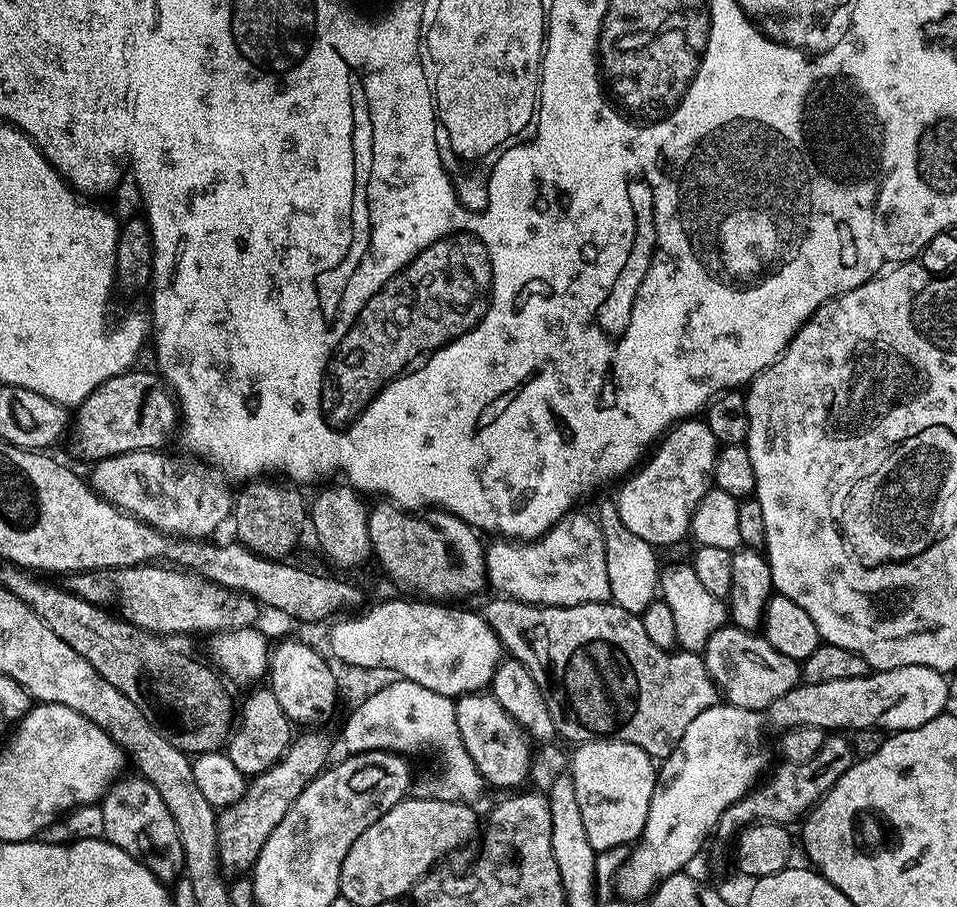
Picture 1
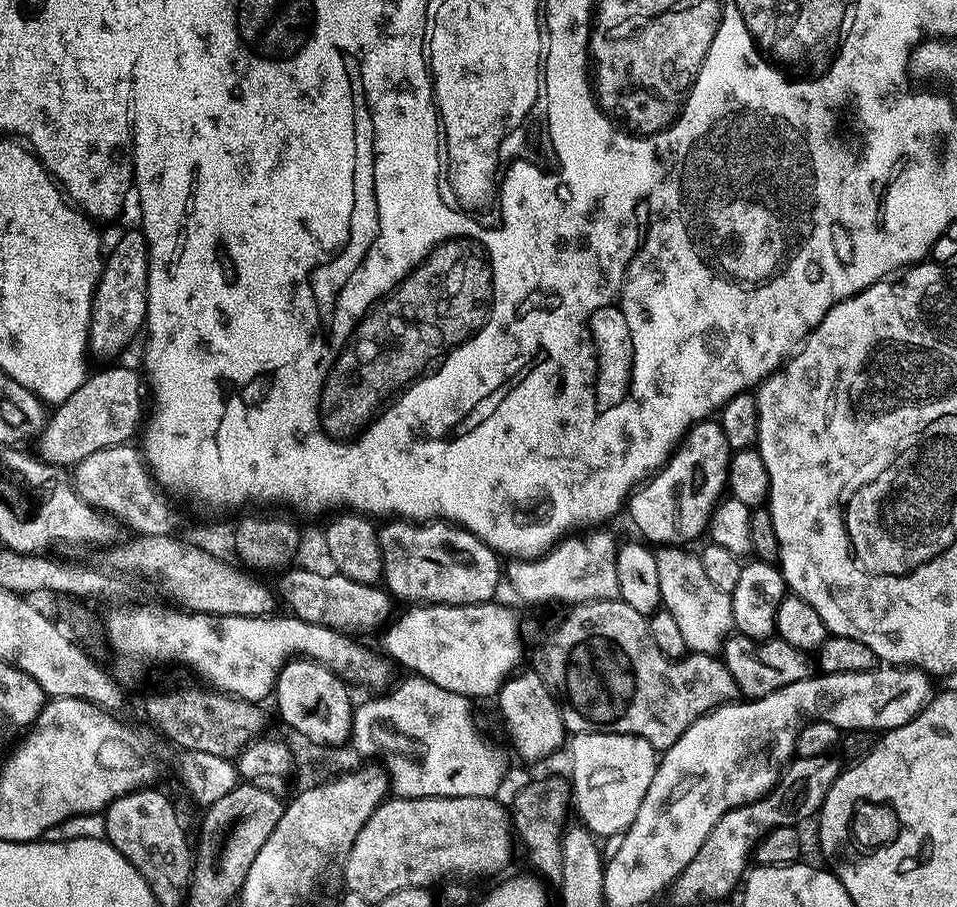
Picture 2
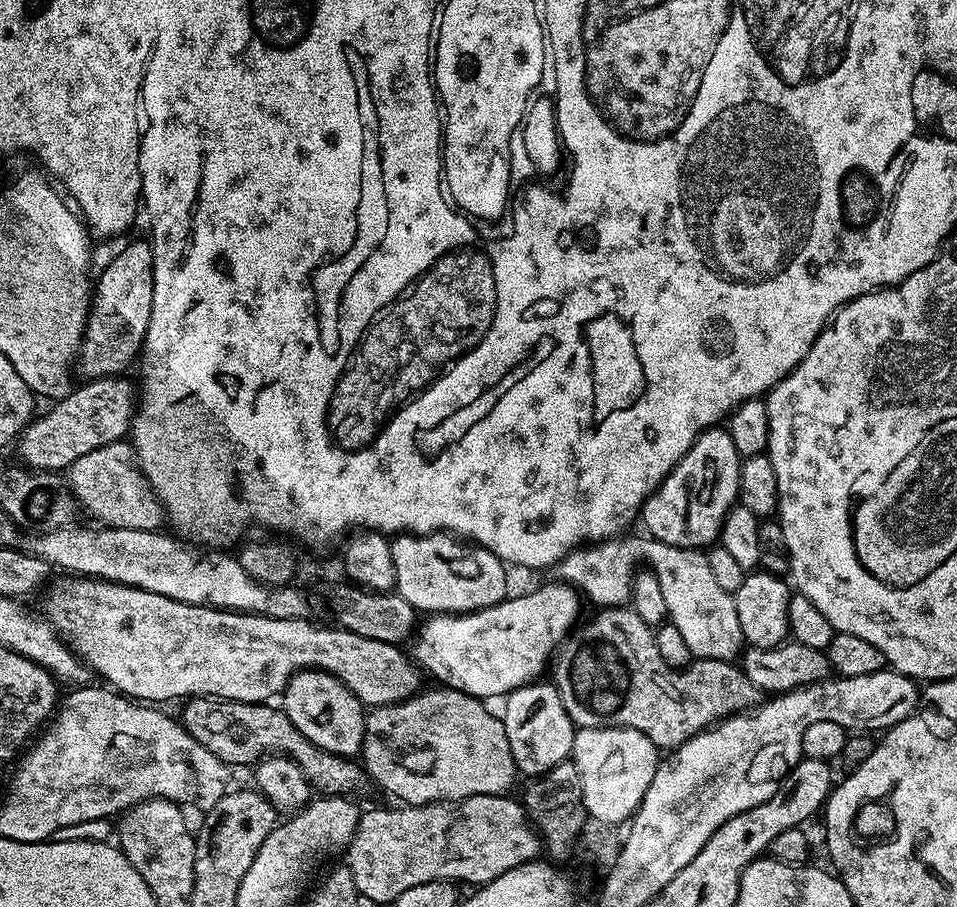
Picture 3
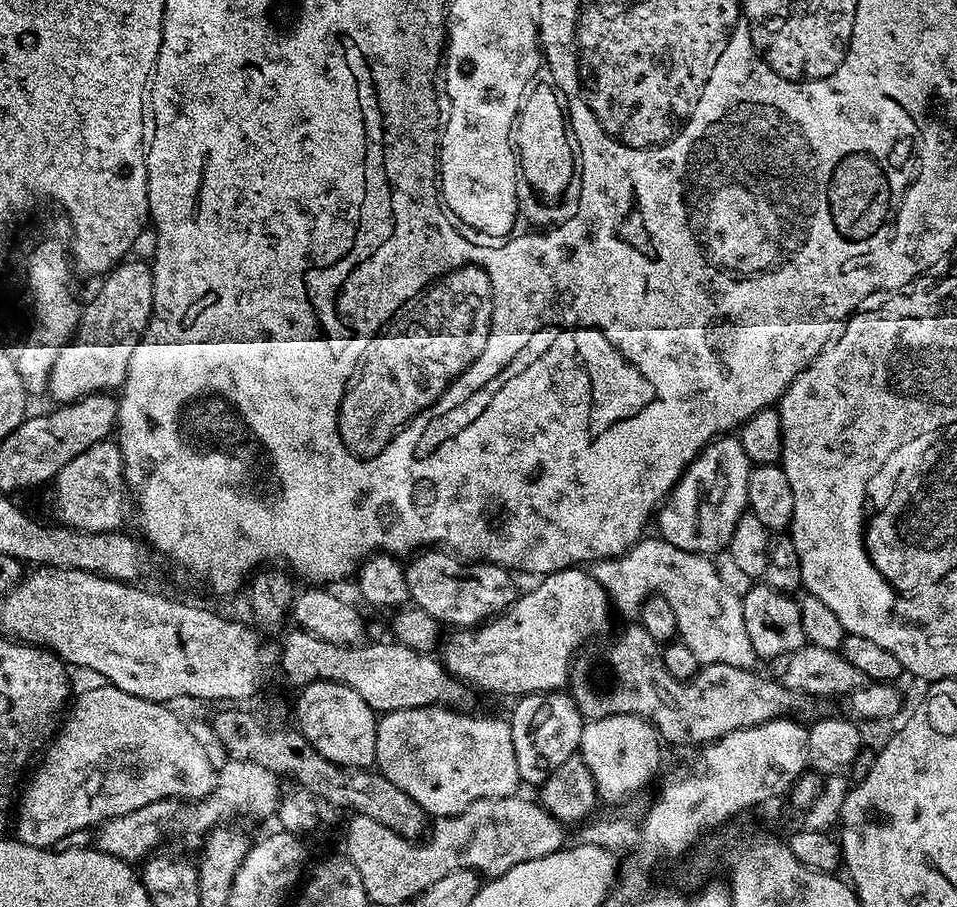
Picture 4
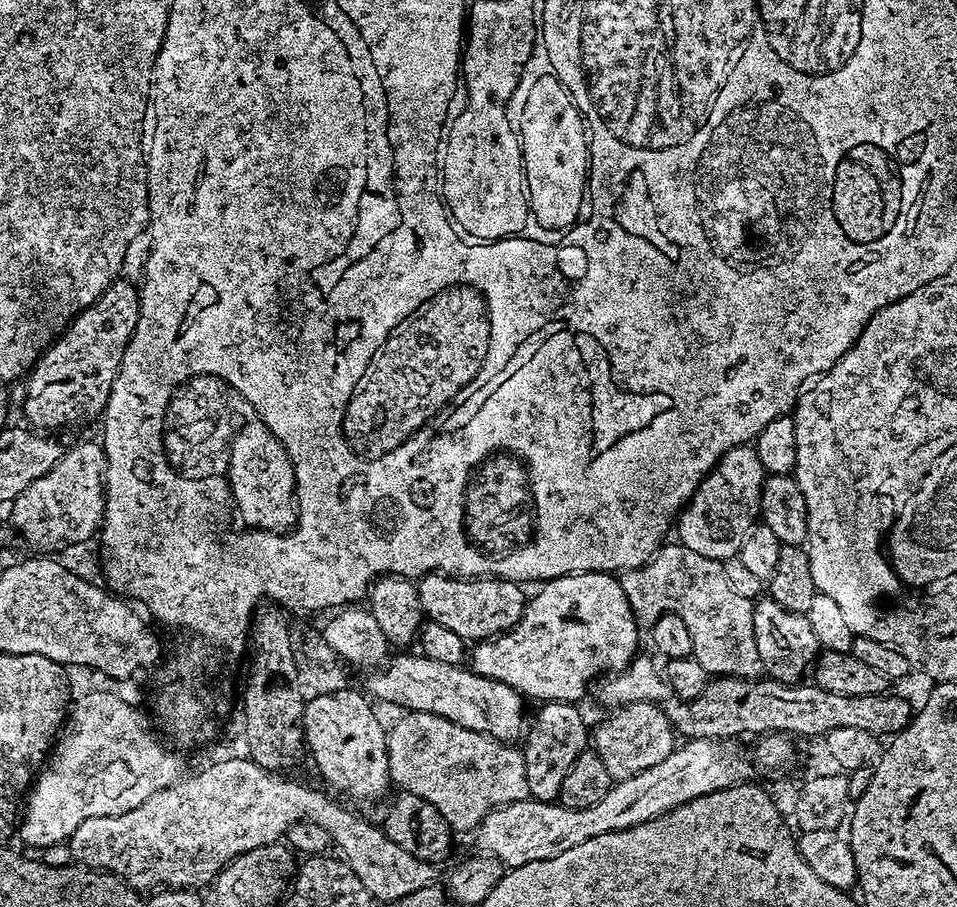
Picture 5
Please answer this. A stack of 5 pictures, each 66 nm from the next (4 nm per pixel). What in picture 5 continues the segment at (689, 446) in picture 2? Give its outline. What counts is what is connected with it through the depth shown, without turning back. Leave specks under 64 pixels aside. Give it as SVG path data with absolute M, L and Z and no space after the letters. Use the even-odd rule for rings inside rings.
M755 447L731 448L700 481L691 500L679 513L679 543L694 550L694 554L702 554L702 558L721 562L733 559L739 553L741 537L752 531L754 521L759 517L765 475Z

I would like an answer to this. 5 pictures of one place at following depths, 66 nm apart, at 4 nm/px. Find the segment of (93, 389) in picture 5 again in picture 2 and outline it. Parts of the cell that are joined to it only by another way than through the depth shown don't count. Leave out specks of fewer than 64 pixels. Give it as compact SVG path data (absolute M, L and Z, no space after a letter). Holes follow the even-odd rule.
M136 230L136 232L128 232L116 245L112 248L112 253L107 253L106 259L103 261L102 269L100 271L100 282L96 286L96 295L92 300L92 322L88 327L88 342L93 353L96 352L100 356L116 356L136 335L141 335L142 329L145 327L148 318L148 240L144 237L143 231Z

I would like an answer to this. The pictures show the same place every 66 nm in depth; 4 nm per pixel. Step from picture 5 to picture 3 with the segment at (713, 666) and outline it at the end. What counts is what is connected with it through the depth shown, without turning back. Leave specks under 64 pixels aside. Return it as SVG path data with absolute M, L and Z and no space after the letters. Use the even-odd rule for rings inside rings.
M647 534L624 539L613 538L569 552L558 565L558 571L564 575L561 577L579 589L587 599L589 596L596 606L614 608L627 605L631 601L634 573L638 566L647 566L658 578L658 586L662 586L662 598L666 598L670 623L678 626L678 631L682 633L682 638L686 638L686 646L690 646L693 657L735 661L746 644L742 626L738 626L736 598L733 593L718 586L718 581L714 579L714 570L710 570L707 555L695 548L670 546Z

